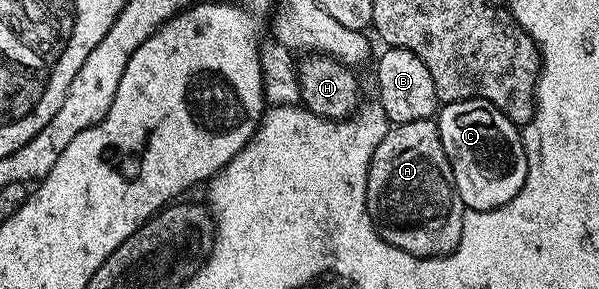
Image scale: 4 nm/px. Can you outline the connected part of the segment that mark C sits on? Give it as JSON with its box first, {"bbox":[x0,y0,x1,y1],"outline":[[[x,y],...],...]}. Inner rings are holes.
{"bbox":[437,98,527,210],"outline":[[[470,98],[440,105],[437,111],[437,121],[445,156],[449,156],[449,164],[453,168],[455,187],[466,209],[496,210],[498,206],[509,204],[509,200],[513,200],[513,196],[521,192],[527,175],[527,157],[520,127],[511,122],[509,116],[501,113],[492,102]]]}

